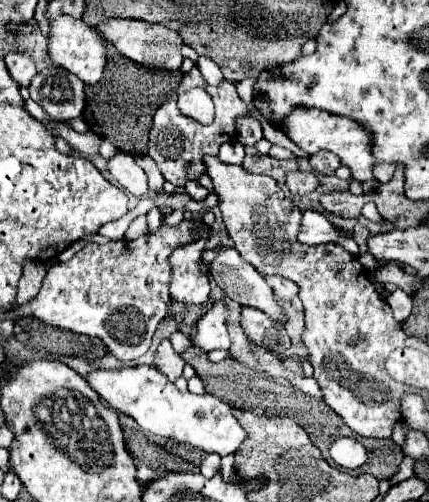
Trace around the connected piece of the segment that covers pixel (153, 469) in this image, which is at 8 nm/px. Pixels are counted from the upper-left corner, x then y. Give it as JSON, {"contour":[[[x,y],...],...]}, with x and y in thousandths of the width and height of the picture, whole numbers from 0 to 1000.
{"contour":[[[287,853],[287,865],[296,900],[315,912],[319,952],[333,968],[343,968],[352,956],[366,956],[371,948],[389,948],[389,940],[464,940],[459,928],[366,888],[333,861],[315,853]]]}

